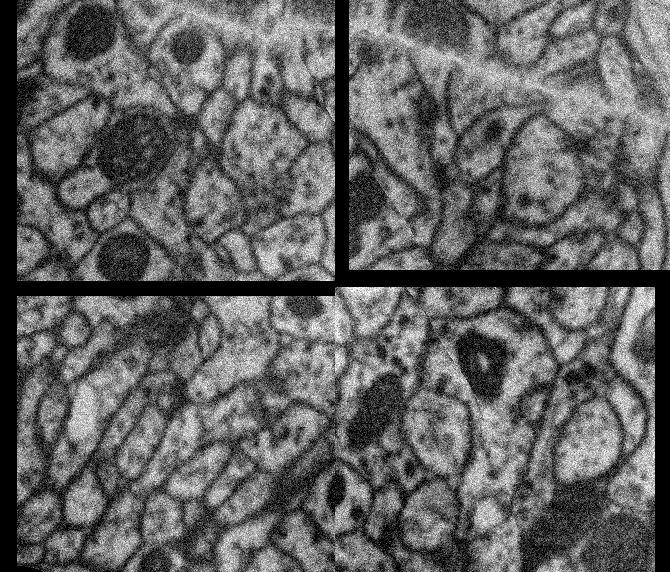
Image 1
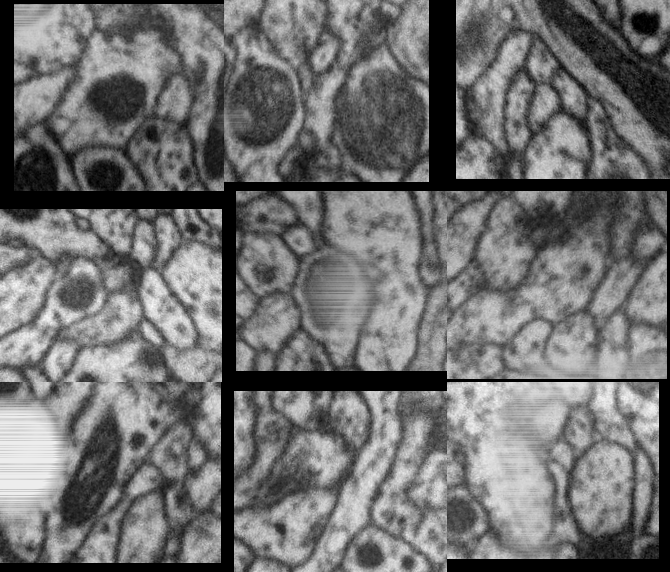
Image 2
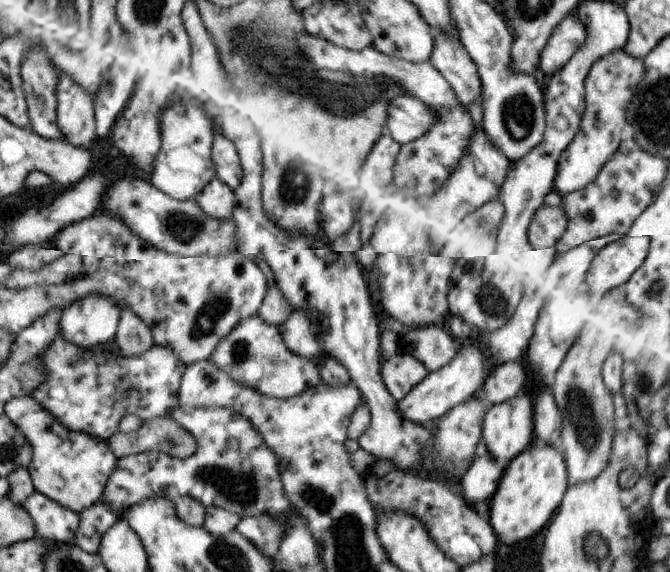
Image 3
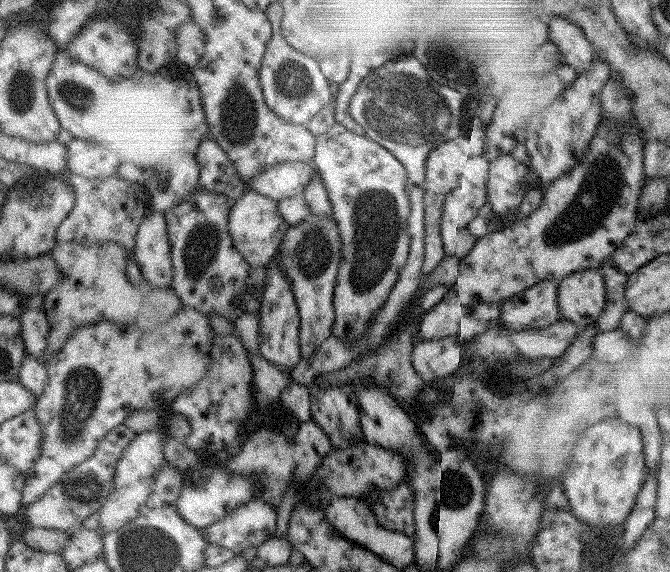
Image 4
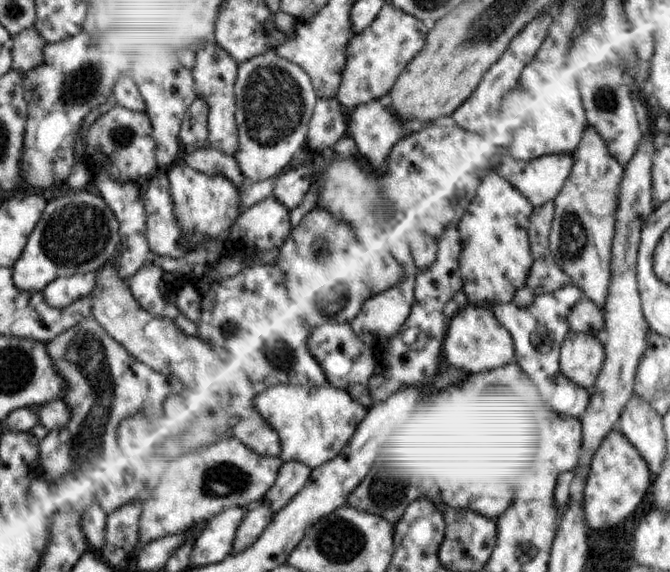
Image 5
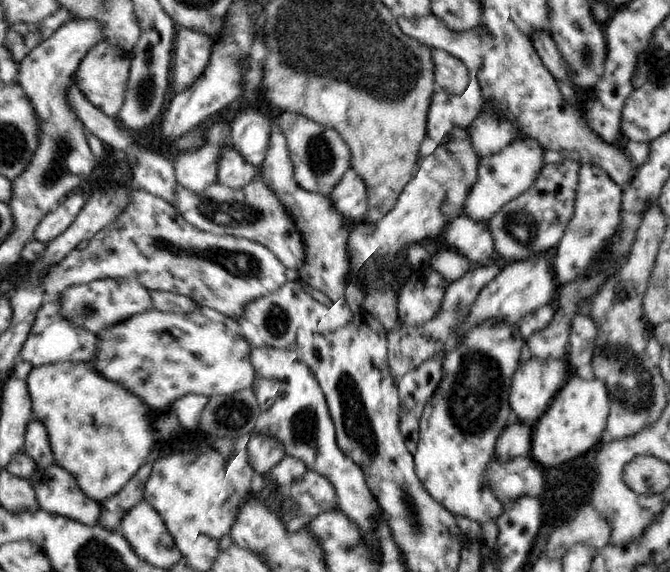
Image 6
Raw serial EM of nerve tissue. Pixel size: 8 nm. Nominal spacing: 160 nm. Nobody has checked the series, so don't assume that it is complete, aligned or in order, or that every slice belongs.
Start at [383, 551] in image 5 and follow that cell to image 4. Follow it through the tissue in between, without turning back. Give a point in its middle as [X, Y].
[355, 520]

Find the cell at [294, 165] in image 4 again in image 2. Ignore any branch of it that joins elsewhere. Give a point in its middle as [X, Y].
[268, 215]

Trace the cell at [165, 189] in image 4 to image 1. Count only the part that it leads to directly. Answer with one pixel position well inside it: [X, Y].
[237, 81]

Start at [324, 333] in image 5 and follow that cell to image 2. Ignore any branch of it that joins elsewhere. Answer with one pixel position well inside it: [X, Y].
[348, 413]

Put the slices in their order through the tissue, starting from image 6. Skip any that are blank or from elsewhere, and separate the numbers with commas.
6, 3, 5, 1, 2, 4

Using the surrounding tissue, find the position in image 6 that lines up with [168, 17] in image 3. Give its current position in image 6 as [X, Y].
[226, 2]

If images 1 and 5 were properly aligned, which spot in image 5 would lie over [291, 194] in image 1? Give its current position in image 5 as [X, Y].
[243, 257]

